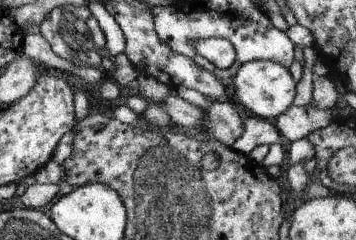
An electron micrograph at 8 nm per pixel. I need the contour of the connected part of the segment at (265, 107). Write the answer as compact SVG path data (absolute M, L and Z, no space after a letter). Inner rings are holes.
M255 59L238 69L228 82L228 92L235 104L248 114L274 122L293 104L296 84L286 66L275 61Z

